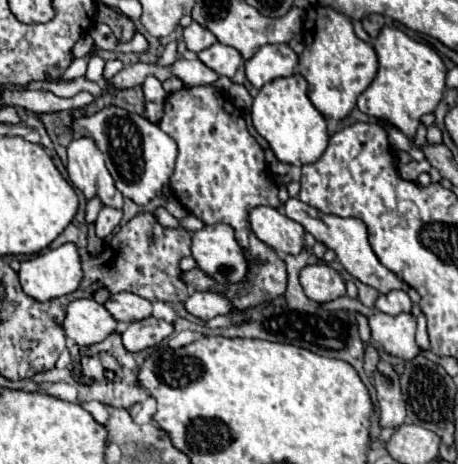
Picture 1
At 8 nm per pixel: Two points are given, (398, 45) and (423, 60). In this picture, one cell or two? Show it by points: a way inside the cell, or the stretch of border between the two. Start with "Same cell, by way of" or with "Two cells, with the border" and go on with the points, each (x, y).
Same cell, by way of (410, 45)

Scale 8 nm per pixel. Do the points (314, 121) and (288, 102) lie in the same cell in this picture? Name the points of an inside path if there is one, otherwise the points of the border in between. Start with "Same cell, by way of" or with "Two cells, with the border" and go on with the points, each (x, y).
Same cell, by way of (295, 107)

